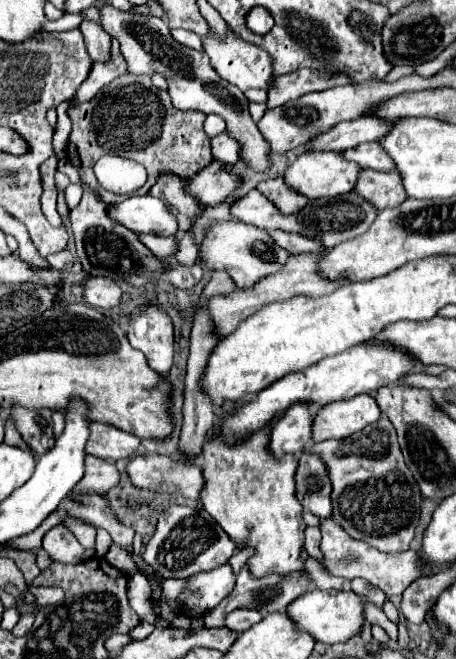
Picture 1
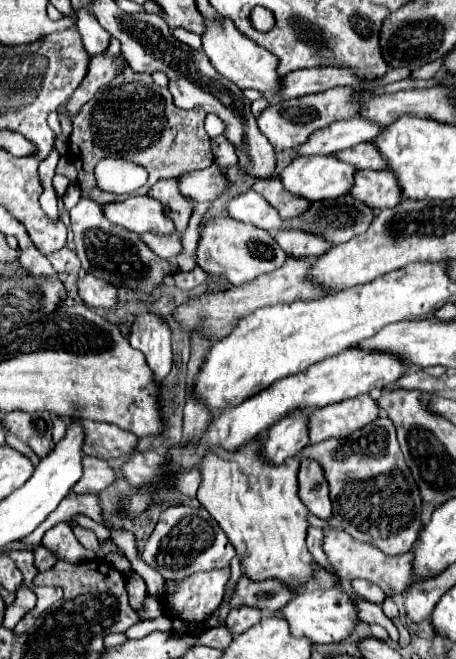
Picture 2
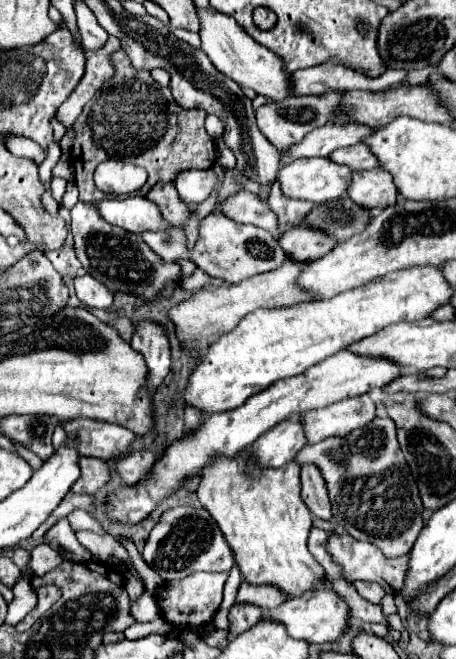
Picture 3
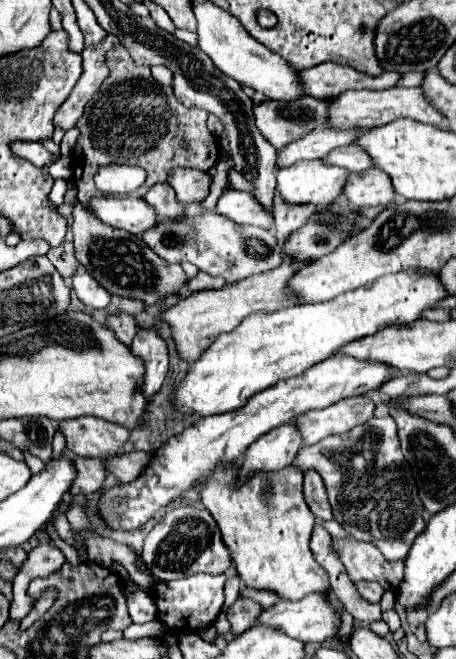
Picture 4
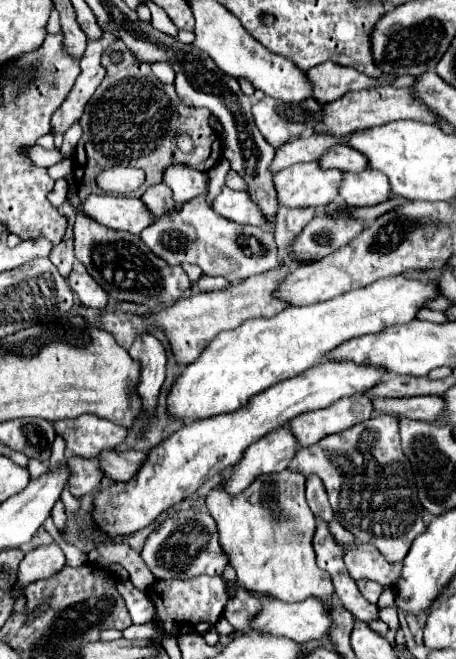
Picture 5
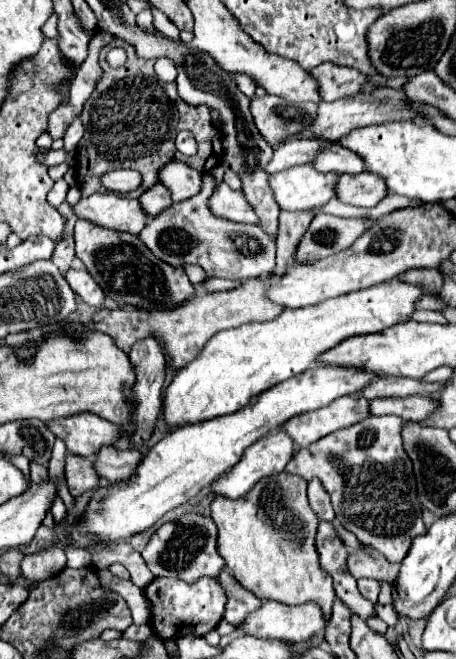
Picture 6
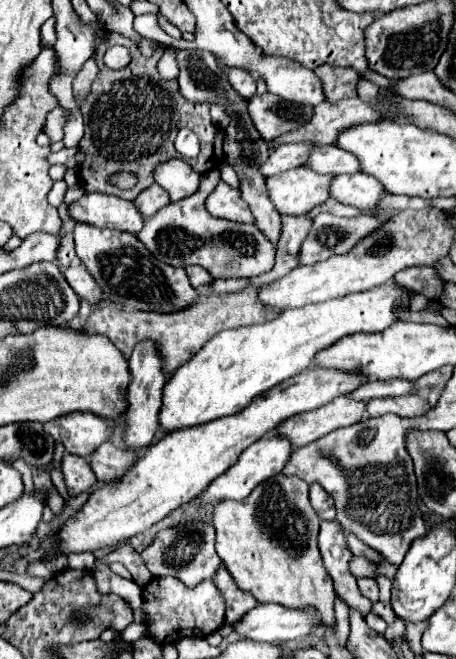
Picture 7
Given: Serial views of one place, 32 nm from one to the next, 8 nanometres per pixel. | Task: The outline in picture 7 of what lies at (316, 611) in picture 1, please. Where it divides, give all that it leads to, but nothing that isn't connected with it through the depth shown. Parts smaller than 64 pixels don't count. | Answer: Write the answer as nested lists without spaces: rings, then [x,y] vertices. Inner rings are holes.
[[[258,604],[252,608],[244,618],[232,624],[234,632],[238,632],[244,638],[256,640],[256,642],[286,642],[286,640],[298,640],[302,636],[312,634],[318,626],[316,622],[316,612],[292,612],[290,608],[280,608],[278,604]]]

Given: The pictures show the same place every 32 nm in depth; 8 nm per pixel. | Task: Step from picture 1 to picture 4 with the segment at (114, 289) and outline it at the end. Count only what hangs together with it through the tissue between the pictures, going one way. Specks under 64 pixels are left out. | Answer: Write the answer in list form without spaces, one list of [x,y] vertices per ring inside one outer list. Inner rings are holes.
[[[74,274],[72,290],[80,302],[90,308],[106,308],[110,304],[110,294],[90,274]]]

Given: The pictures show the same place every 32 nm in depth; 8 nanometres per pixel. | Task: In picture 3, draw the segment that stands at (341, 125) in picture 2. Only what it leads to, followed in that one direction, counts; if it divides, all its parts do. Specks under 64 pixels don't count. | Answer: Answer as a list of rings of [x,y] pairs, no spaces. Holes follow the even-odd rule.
[[[328,122],[320,128],[314,128],[304,140],[292,144],[286,152],[280,154],[280,162],[286,166],[298,158],[316,158],[316,156],[328,156],[336,148],[346,148],[352,144],[358,144],[368,132],[374,128],[362,126],[362,124],[334,124]]]

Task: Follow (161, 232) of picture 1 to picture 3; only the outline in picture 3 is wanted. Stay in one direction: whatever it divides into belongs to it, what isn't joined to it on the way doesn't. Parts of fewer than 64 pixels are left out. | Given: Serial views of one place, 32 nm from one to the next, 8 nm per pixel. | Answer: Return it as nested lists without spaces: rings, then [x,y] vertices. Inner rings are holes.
[[[144,196],[108,198],[108,200],[94,202],[94,206],[98,208],[98,214],[108,224],[124,228],[134,234],[170,228],[166,220],[160,220],[160,210],[156,210],[156,206]]]

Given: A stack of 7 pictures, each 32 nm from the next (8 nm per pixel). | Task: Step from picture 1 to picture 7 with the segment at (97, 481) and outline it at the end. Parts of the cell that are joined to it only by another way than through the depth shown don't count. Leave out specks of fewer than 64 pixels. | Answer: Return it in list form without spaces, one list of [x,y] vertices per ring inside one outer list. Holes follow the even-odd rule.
[[[64,454],[60,470],[64,474],[66,490],[68,490],[70,496],[78,496],[80,492],[90,490],[96,484],[96,476],[88,468],[88,460],[82,458],[82,456]]]

